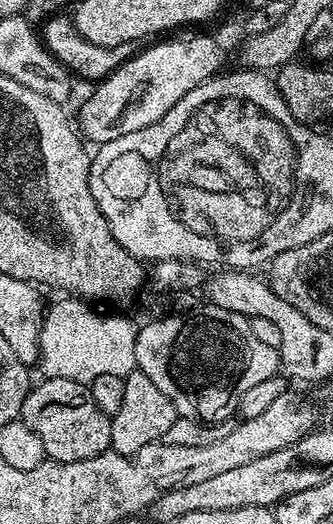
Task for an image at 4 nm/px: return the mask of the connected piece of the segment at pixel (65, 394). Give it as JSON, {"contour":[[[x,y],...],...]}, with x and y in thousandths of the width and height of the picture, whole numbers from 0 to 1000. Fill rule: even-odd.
{"contour":[[[147,719],[141,723],[120,723],[120,729],[114,729],[111,735],[105,729],[105,733],[87,740],[84,752],[78,754],[78,769],[66,769],[66,784],[60,786],[57,802],[72,803],[78,815],[90,815],[90,823],[102,823],[102,830],[114,830],[114,838],[126,838],[132,870],[159,880],[222,884],[225,880],[243,880],[246,876],[282,876],[294,868],[327,863],[336,853],[336,840],[330,838],[336,800],[312,790],[306,777],[294,777],[294,769],[282,769],[282,754],[276,752],[273,740],[246,729],[225,729],[222,723]]]}

